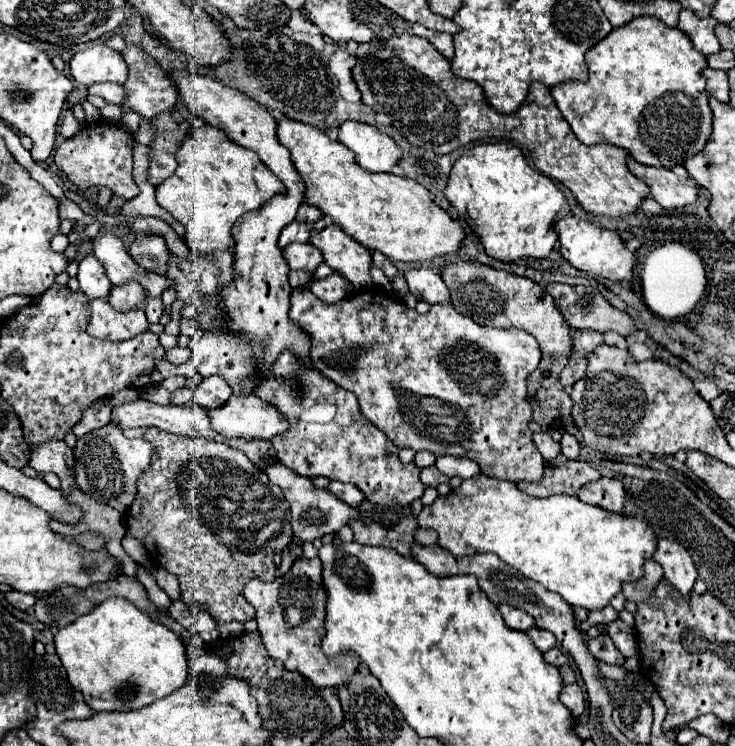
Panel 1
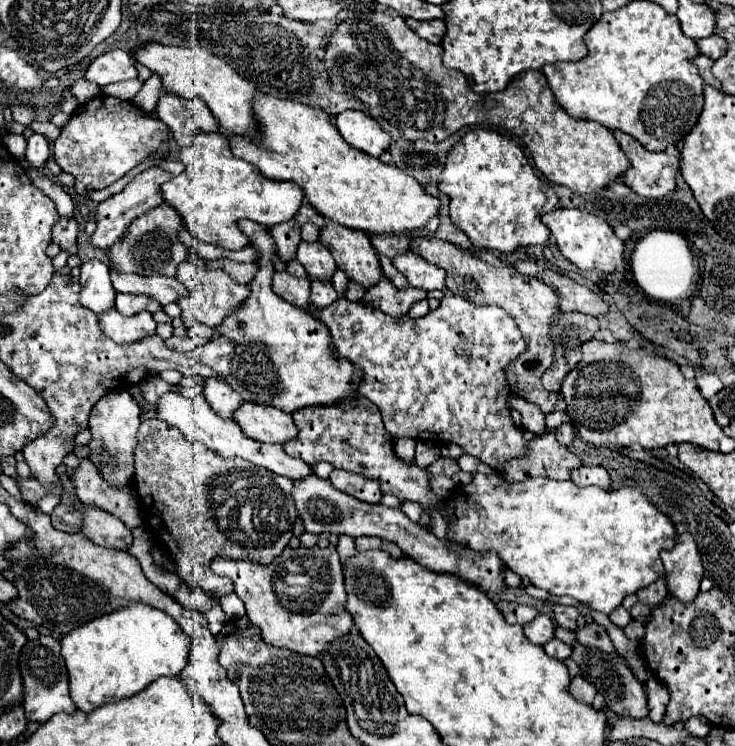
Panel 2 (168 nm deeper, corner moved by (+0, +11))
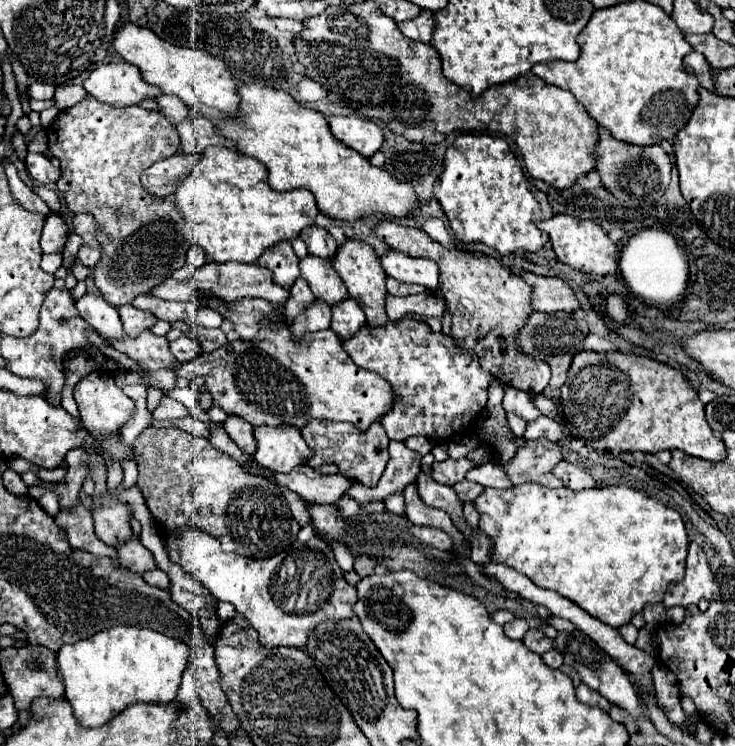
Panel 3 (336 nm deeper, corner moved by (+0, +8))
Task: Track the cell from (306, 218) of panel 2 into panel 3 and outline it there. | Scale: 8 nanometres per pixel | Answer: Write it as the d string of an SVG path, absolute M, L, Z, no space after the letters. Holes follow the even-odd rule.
M311 226L311 228L305 228L301 232L301 240L307 244L307 250L309 254L315 254L319 258L327 258L331 260L337 252L337 242L333 240L333 236L319 228L319 226Z

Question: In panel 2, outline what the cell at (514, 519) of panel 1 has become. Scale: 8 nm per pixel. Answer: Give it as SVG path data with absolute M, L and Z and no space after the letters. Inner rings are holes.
M475 473L469 485L451 493L447 505L455 509L455 521L449 521L447 539L467 545L473 551L495 551L511 571L527 577L535 587L585 601L595 611L607 615L621 605L625 595L647 587L665 573L659 553L675 545L675 527L669 517L659 513L643 493L631 487L603 491L599 487L577 487L573 481L543 477L507 483L499 473L495 473L495 479L491 473Z

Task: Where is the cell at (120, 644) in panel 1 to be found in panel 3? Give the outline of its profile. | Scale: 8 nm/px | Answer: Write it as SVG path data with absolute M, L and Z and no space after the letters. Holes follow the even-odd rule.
M115 626L87 640L63 646L57 652L65 682L65 700L73 706L77 720L89 728L107 724L137 702L173 704L187 660L189 648L181 640L135 626Z

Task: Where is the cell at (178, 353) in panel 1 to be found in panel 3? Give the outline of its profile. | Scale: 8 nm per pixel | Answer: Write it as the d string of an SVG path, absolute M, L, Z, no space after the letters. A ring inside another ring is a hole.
M181 336L181 338L177 338L175 342L171 342L169 348L171 348L171 354L173 354L179 362L183 362L183 364L195 360L195 358L201 354L201 346L199 346L195 340L187 338L187 336Z

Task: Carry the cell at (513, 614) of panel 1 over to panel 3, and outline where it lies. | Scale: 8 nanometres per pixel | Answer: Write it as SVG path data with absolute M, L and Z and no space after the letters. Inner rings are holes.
M515 618L515 620L507 622L507 624L503 626L503 630L505 630L505 636L509 636L511 640L521 640L521 638L525 636L525 632L529 630L529 626L527 626L525 620Z

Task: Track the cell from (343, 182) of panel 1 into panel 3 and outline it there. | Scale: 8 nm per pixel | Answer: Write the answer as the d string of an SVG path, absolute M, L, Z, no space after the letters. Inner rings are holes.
M241 84L237 94L241 98L239 112L221 122L219 134L233 140L239 152L267 166L271 174L269 186L273 190L305 188L313 192L317 208L323 214L347 222L377 212L401 218L417 208L411 184L397 182L383 168L371 166L365 156L337 142L321 112L301 106L283 90L261 84Z

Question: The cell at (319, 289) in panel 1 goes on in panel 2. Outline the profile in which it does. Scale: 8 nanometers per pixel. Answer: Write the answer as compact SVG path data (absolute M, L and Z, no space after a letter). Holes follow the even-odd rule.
M311 281L311 303L317 307L327 307L339 295L331 281Z

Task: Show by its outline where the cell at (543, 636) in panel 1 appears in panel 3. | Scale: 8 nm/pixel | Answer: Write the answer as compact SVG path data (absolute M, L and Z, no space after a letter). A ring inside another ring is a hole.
M529 630L529 632L525 634L525 638L523 638L523 644L525 644L531 652L535 652L535 654L545 654L547 650L551 650L553 640L547 638L541 630Z

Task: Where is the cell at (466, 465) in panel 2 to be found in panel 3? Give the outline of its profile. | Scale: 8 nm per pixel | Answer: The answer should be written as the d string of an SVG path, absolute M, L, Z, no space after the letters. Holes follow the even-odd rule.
M487 462L483 466L477 466L477 468L469 470L467 480L477 482L485 488L511 488L513 486L509 476L505 474L503 464L499 464L499 462Z

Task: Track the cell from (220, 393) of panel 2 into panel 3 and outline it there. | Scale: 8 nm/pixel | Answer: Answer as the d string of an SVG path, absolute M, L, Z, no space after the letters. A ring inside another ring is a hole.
M229 416L229 420L225 422L225 432L229 434L229 438L245 452L245 454L255 454L255 436L253 436L253 428L251 424L247 424L245 420L241 420L239 416Z

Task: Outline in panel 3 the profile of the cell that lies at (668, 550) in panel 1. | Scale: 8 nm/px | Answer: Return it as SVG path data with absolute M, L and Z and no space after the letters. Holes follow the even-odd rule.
M691 542L685 578L679 584L673 584L667 588L663 606L665 608L673 608L673 606L687 608L691 604L699 604L699 600L713 600L717 592L719 592L719 584L715 582L715 576L709 568L705 552L695 542Z

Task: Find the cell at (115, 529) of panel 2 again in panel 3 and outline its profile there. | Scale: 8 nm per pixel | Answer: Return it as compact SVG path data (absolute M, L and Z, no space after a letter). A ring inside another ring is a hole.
M129 540L127 544L123 544L119 550L119 560L125 568L129 568L131 572L149 572L155 570L155 558L151 556L151 552L147 552L147 548L139 542L139 540Z

